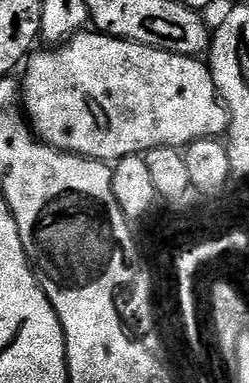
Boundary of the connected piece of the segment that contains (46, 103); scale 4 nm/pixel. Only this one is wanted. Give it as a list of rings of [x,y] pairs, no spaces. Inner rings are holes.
[[[87,33],[75,34],[66,42],[54,48],[43,48],[47,50],[40,49],[26,59],[21,77],[21,106],[31,129],[47,146],[62,150],[64,154],[114,164],[134,154],[145,156],[157,148],[186,148],[202,138],[219,140],[226,135],[231,115],[219,97],[206,61],[168,50],[155,50],[140,42],[110,38],[107,34]]]

